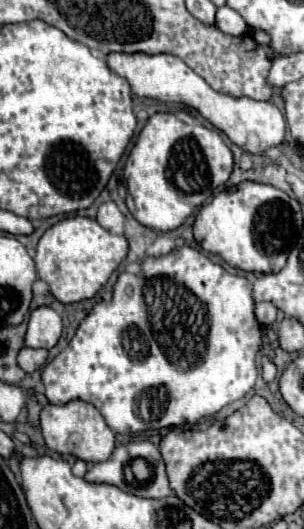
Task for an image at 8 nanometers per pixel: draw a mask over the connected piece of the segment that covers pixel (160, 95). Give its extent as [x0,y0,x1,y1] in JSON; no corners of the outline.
[106,55,286,155]

